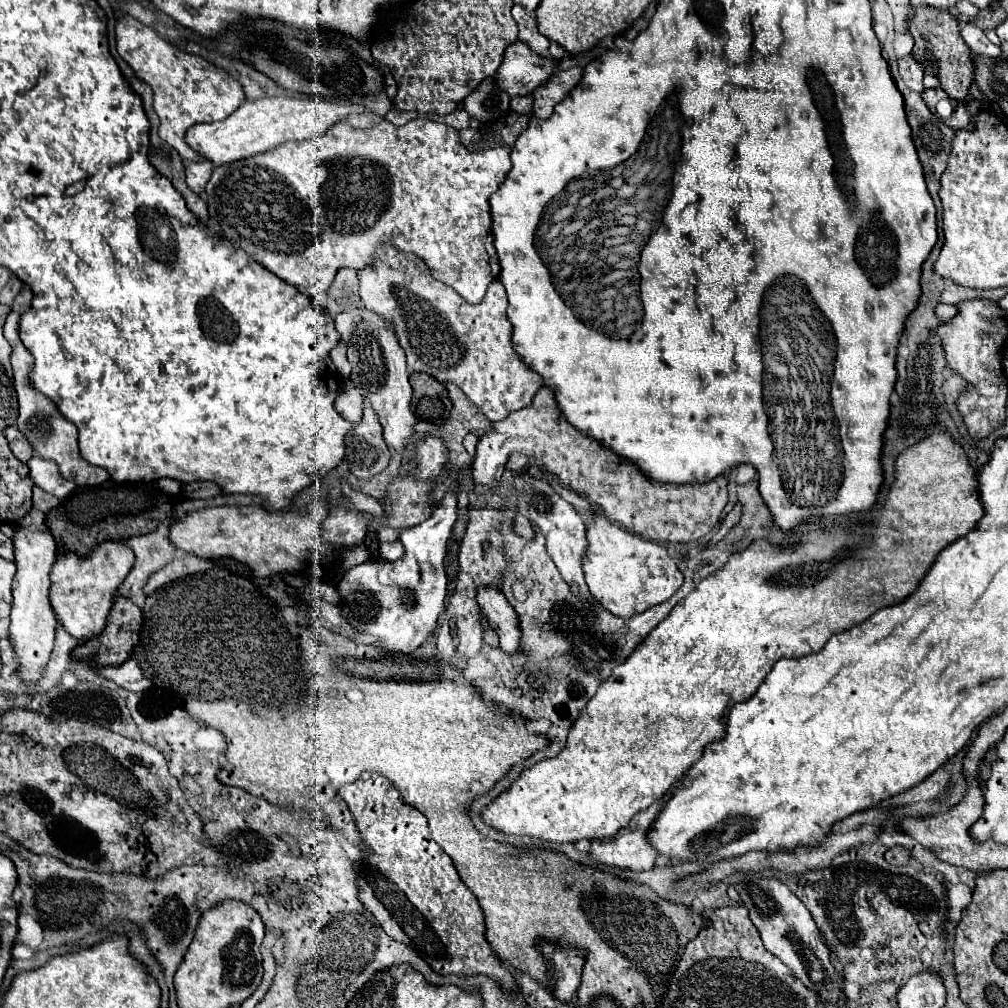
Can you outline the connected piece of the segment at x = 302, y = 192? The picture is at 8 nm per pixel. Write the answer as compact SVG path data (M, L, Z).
M386 118L374 126L372 130L354 130L344 122L334 124L330 130L324 134L312 136L302 142L286 142L274 150L256 154L252 158L244 158L226 166L218 166L212 174L212 178L206 184L206 204L208 204L208 214L210 222L208 226L214 230L220 230L224 238L230 242L238 244L248 256L252 256L258 264L274 272L278 278L288 282L290 286L300 288L302 292L308 292L310 296L318 296L322 292L328 292L330 284L336 278L336 272L340 268L354 268L354 270L364 270L366 266L374 266L376 262L376 248L384 244L392 244L394 248L402 252L416 254L424 260L424 264L430 268L432 276L450 288L454 288L468 304L480 304L488 286L498 278L500 266L498 266L498 256L492 246L492 218L490 218L490 196L498 190L500 182L504 182L506 172L510 170L510 146L494 146L494 148L484 148L480 152L470 152L462 142L460 142L460 132L452 126L434 122L430 118L416 118L410 120L404 126L394 126Z

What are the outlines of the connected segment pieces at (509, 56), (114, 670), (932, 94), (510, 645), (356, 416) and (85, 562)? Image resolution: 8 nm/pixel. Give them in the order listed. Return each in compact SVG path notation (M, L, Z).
M514 42L506 48L504 62L494 80L510 96L528 96L542 86L556 72L556 68L556 60L536 54L522 42Z
M128 660L120 666L100 668L100 670L96 670L96 674L106 680L112 680L114 684L118 684L120 688L124 688L128 692L142 692L150 686L150 680L146 680L142 676L142 670L134 660Z
M936 88L936 90L924 90L924 92L922 92L922 100L926 102L926 106L928 106L934 114L936 114L936 104L938 104L942 98L946 98L946 92L940 90L940 88Z
M478 586L476 602L488 618L492 630L500 636L500 648L508 654L516 652L520 642L518 618L514 614L514 608L504 598L504 594L494 586Z
M346 380L346 388L338 394L336 398L336 410L350 420L352 424L362 422L362 414L364 414L364 398L358 394L358 390L354 388L354 384L350 380Z
M102 542L88 558L78 558L76 554L58 558L50 574L50 606L56 614L56 620L72 638L88 642L104 632L116 588L128 574L132 562L134 554L130 554L130 548L118 542Z

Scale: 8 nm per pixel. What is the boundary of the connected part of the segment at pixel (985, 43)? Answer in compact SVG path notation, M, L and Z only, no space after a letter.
M966 24L966 26L960 30L960 34L962 34L964 42L972 48L974 54L982 54L982 56L990 56L990 58L998 58L998 56L1002 54L1000 48L994 46L994 44L986 38L986 34L984 34L982 30L978 30L976 26Z

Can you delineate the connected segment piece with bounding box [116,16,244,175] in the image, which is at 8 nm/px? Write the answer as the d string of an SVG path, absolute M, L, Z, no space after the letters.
M124 16L116 22L116 48L120 58L126 60L128 66L134 70L136 78L144 80L152 88L154 112L160 118L160 138L168 146L178 150L186 175L188 164L206 159L186 146L184 132L195 124L224 120L232 114L238 106L234 98L242 98L244 102L244 92L240 84L204 58L180 52L178 48L162 40L152 28L140 24L130 16Z

